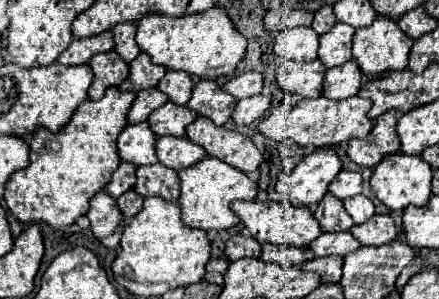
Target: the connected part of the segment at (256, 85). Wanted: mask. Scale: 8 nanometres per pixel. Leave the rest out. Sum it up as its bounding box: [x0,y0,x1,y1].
[223,70,263,100]

